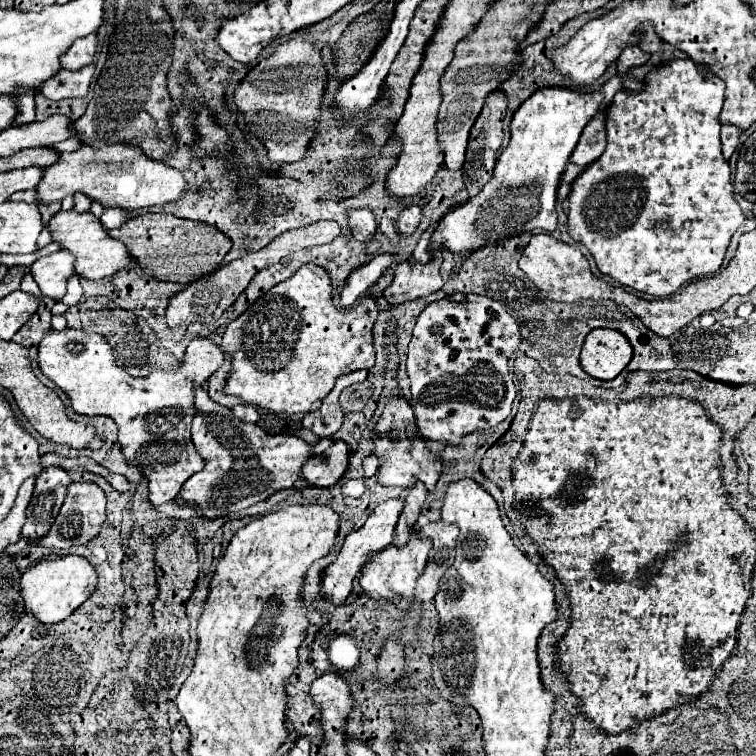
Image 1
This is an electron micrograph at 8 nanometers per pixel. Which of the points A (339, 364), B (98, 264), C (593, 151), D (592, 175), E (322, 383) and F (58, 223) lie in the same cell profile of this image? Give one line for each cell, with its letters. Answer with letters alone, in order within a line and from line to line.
A E
B F
C
D

